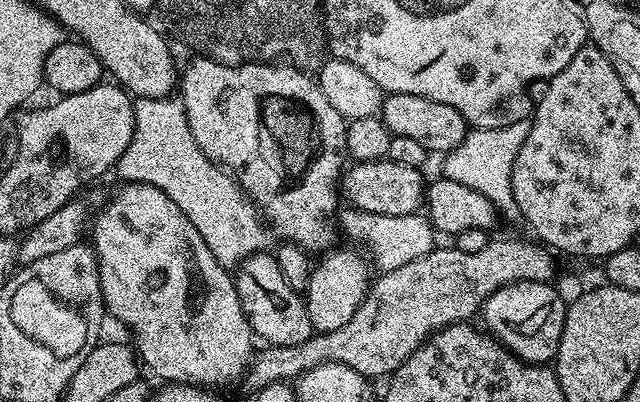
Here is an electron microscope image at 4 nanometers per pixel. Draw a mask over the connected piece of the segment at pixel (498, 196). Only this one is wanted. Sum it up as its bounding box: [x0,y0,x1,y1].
[440,121,527,218]

